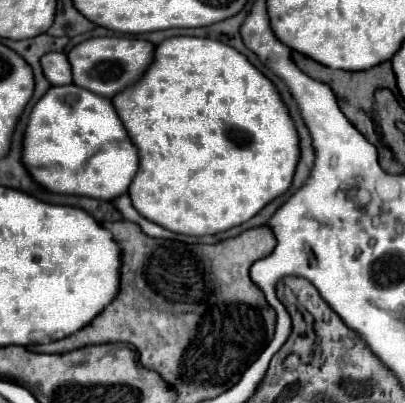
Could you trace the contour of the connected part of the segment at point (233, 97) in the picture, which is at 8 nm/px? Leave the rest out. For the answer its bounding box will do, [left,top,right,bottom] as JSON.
[111,36,299,236]

